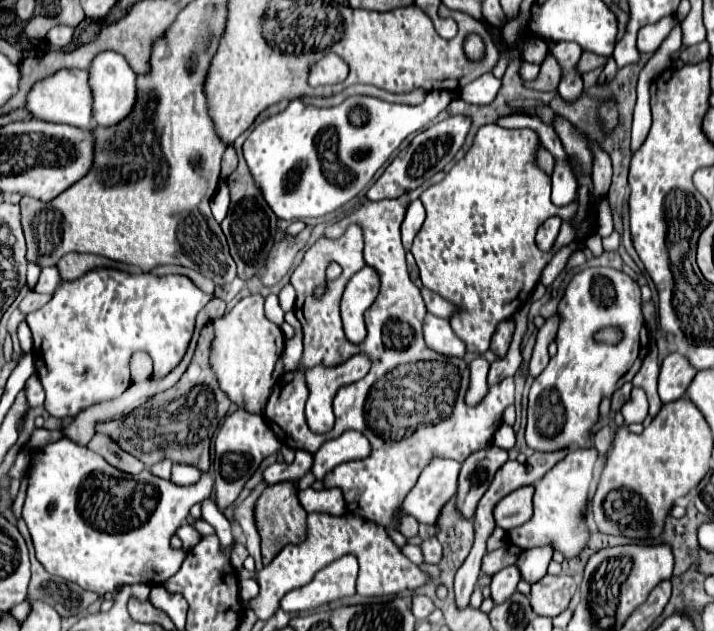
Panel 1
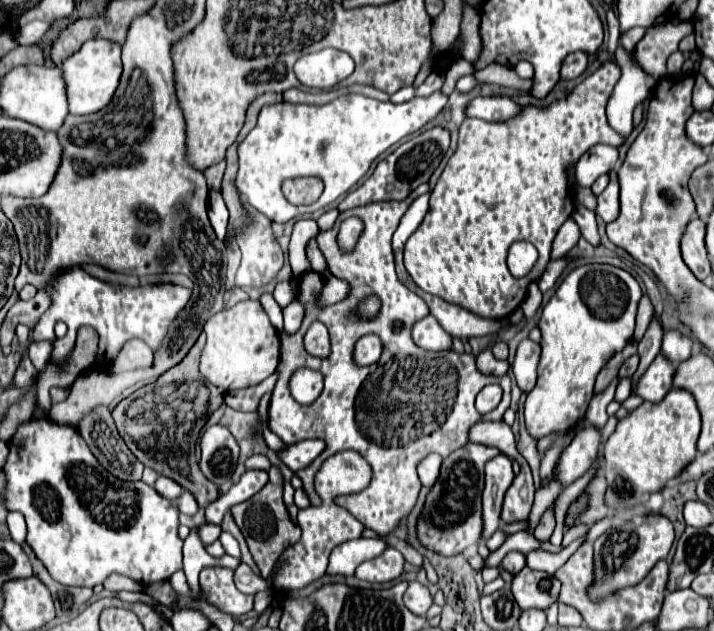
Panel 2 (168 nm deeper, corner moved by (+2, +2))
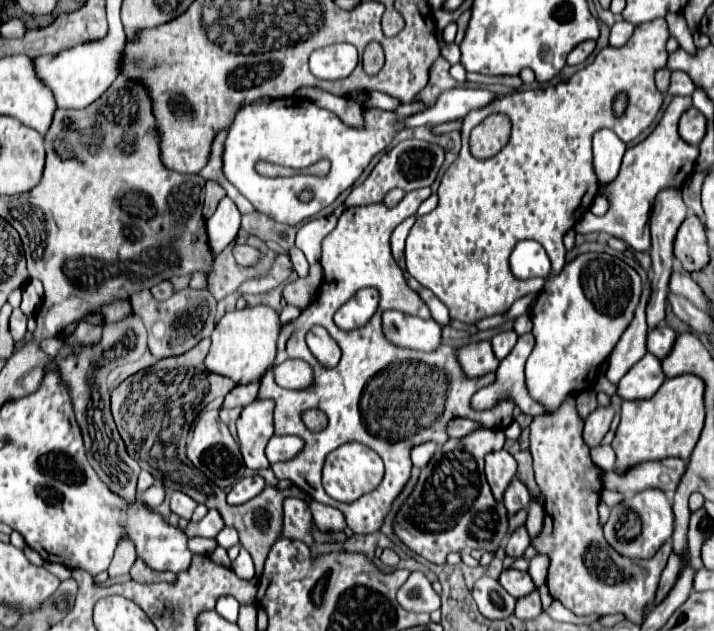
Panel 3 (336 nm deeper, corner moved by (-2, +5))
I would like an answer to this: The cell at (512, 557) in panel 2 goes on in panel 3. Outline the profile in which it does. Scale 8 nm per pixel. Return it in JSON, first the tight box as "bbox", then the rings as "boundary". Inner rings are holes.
{"bbox":[505,525,531,557],"boundary":[[[521,525],[521,527],[517,527],[517,529],[509,535],[507,545],[505,545],[505,551],[507,551],[509,557],[521,557],[523,551],[525,551],[529,545],[531,545],[531,537],[529,537],[529,533],[527,533],[527,527]]]}

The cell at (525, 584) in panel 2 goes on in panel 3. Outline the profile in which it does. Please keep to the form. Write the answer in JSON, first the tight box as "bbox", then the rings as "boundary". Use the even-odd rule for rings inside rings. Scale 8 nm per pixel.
{"bbox":[499,569,535,599],"boundary":[[[503,569],[501,575],[499,575],[499,583],[515,599],[519,599],[519,597],[535,591],[535,585],[533,585],[533,579],[529,577],[529,573],[517,571],[517,569]]]}

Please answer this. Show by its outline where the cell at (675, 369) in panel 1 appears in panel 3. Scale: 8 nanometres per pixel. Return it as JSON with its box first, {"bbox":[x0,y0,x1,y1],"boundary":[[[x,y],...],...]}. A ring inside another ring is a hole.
{"bbox":[617,353,665,399],"boundary":[[[647,353],[621,381],[617,383],[617,395],[621,399],[649,399],[657,393],[657,389],[663,385],[665,375],[661,369],[661,361]]]}

